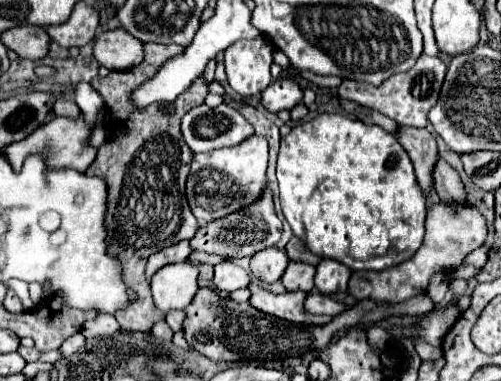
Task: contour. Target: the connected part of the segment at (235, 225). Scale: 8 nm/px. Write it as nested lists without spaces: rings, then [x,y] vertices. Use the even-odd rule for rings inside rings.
[[[266,189],[266,195],[258,203],[254,203],[254,207],[248,207],[246,211],[238,211],[234,215],[228,215],[226,219],[218,219],[210,225],[200,227],[190,245],[194,247],[194,251],[218,253],[230,259],[238,259],[238,257],[252,257],[256,251],[274,247],[280,241],[280,235],[282,235],[282,223],[274,211],[272,193],[270,189]]]

